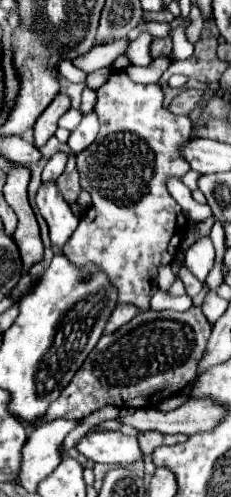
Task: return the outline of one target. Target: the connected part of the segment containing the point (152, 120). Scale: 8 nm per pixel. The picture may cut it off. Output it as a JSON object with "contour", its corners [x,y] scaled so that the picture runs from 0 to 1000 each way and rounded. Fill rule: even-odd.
{"contour":[[[545,145],[476,153],[468,165],[416,185],[424,205],[407,221],[433,241],[433,266],[407,290],[329,314],[346,370],[398,394],[398,414],[372,431],[381,443],[346,439],[346,455],[277,495],[277,515],[303,519],[303,527],[320,527],[338,539],[381,531],[424,535],[502,579],[511,612],[571,612],[632,628],[649,620],[649,600],[684,584],[667,551],[684,551],[684,535],[719,535],[753,523],[771,491],[814,459],[814,443],[797,435],[779,439],[788,423],[719,378],[719,358],[736,358],[736,350],[788,358],[823,342],[805,322],[771,310],[779,290],[831,270],[823,237],[753,233],[727,217],[701,213],[710,189],[684,169],[580,169]],[[753,475],[753,507],[727,507]]]}

